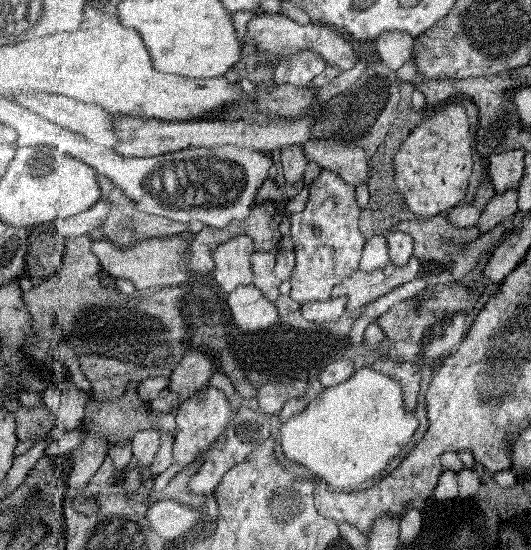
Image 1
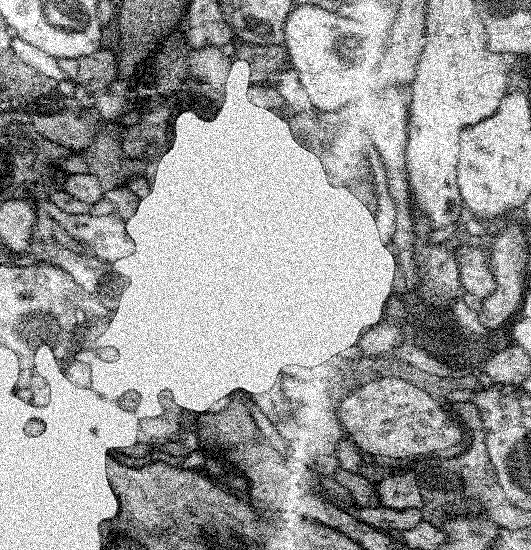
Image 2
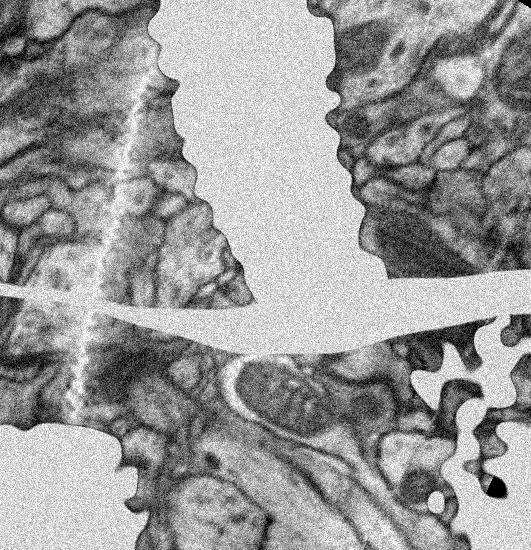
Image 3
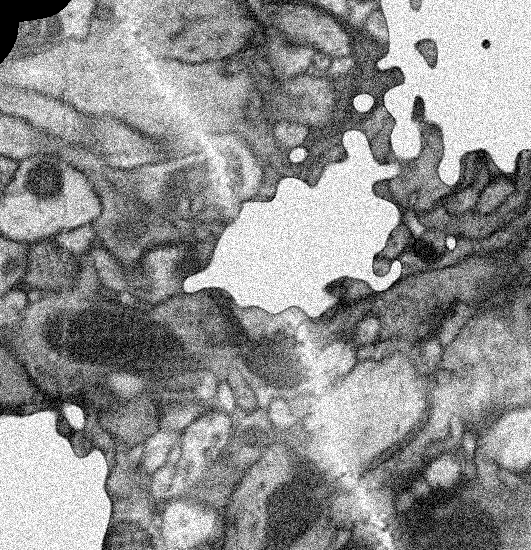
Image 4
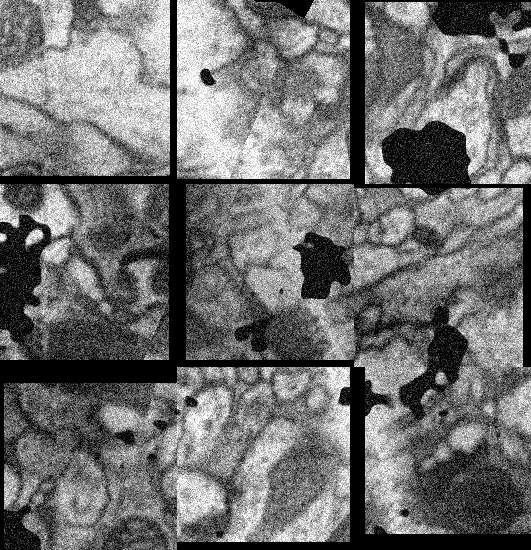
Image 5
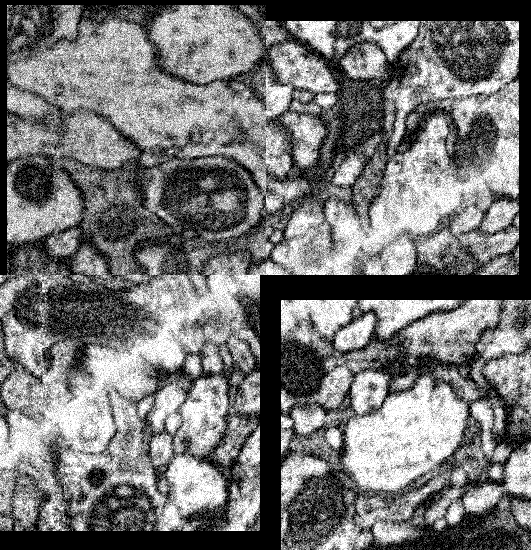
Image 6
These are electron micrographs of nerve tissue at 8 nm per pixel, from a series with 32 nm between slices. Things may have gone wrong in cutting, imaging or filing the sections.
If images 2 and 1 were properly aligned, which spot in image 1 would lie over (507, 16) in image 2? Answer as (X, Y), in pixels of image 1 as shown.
(46, 8)

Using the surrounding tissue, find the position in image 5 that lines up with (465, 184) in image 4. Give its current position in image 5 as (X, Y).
(487, 168)

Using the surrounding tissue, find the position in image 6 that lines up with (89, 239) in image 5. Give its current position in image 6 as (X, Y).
(100, 230)

